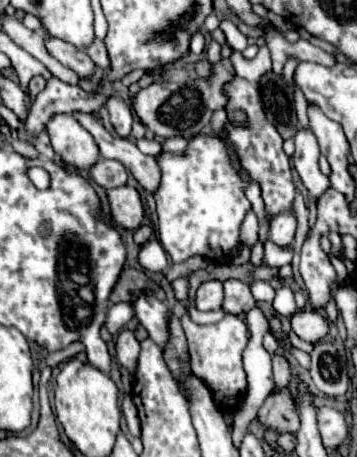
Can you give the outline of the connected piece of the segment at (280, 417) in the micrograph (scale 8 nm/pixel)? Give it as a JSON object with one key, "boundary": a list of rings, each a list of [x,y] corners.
{"boundary":[[[287,390],[271,394],[259,408],[257,422],[265,430],[295,434],[299,430],[299,414],[291,394]]]}

